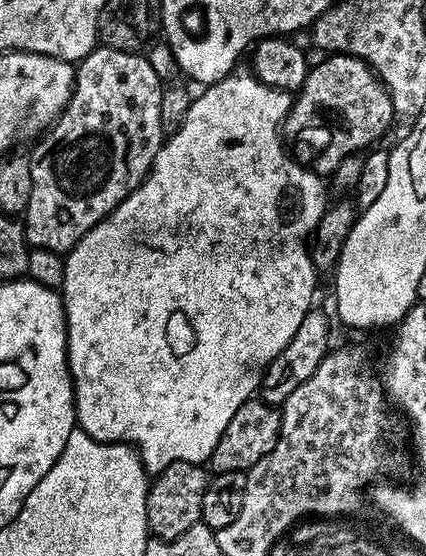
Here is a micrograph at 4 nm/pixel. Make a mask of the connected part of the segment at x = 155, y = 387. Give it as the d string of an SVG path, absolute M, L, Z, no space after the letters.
M231 72L215 85L205 86L202 94L191 100L184 123L158 148L150 176L99 225L89 229L64 257L66 270L60 290L62 305L66 308L64 357L70 367L77 428L84 430L93 441L134 446L150 475L164 471L176 460L198 465L209 462L216 443L220 443L220 435L224 435L228 423L232 423L232 415L236 415L240 406L259 392L267 367L276 355L284 351L284 347L288 347L288 339L296 335L300 323L304 323L304 315L308 315L315 304L314 288L318 285L320 273L310 258L308 238L328 207L328 189L325 184L322 186L323 178L319 174L294 160L280 136L280 126L290 109L291 94L285 89L266 85L253 72L238 72Z

